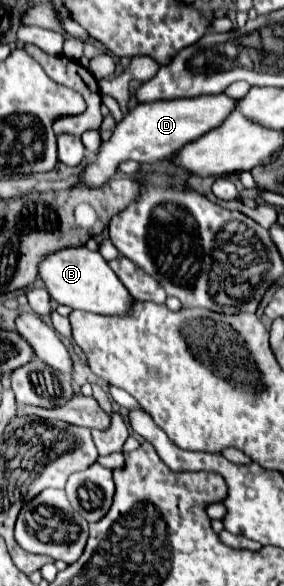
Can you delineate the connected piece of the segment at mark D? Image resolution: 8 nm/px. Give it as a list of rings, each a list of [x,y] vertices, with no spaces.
[[[227,94],[215,96],[199,96],[199,98],[179,98],[179,100],[159,100],[137,104],[133,110],[127,112],[123,122],[117,124],[109,142],[103,142],[95,162],[91,162],[83,172],[83,182],[79,186],[99,188],[107,184],[109,176],[115,174],[121,160],[137,160],[139,164],[153,164],[159,162],[185,144],[201,138],[213,128],[219,128],[225,118],[237,108],[237,100],[229,98]]]

